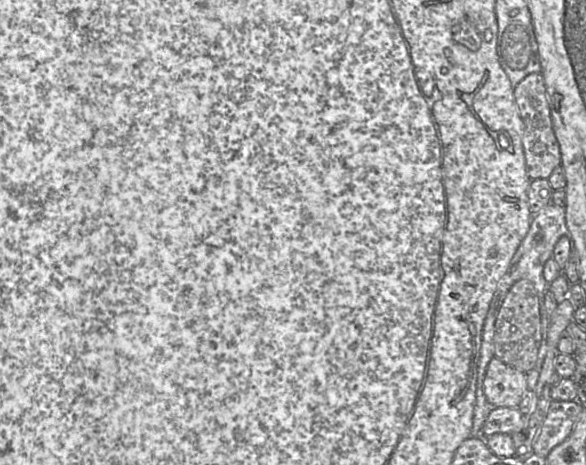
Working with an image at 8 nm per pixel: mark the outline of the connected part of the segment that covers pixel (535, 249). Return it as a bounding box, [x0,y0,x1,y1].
[473,203,569,436]

